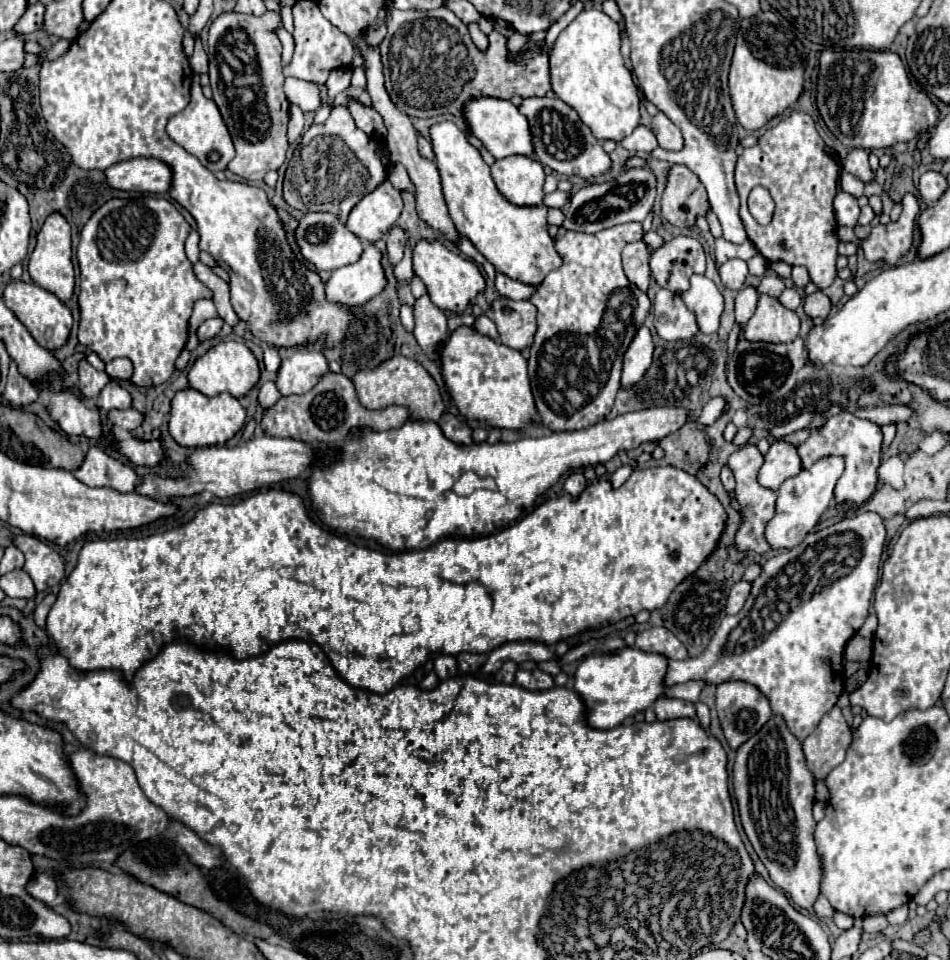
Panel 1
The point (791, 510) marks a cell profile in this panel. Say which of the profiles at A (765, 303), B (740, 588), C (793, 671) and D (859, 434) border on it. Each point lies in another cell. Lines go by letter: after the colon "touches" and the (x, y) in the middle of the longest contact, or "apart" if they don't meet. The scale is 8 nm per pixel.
A: apart
B: apart
C: touches (795, 545)
D: touches (842, 472)

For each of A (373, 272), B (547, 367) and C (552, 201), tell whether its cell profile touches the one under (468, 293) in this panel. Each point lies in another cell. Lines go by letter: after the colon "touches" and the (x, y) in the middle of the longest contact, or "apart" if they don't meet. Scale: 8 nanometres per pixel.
A: apart
B: apart
C: apart

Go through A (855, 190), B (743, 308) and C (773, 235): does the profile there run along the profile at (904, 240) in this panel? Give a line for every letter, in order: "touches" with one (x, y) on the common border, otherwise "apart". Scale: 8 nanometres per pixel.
A: apart
B: apart
C: touches (836, 234)

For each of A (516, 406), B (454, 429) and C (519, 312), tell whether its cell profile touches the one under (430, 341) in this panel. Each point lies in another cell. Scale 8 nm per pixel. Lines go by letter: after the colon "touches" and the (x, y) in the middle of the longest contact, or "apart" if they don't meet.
A: touches (438, 346)
B: apart
C: apart

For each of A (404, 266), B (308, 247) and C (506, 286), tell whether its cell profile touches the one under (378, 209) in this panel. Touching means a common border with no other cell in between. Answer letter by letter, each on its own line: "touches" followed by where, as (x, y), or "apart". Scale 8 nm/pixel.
A: apart
B: touches (354, 234)
C: apart

